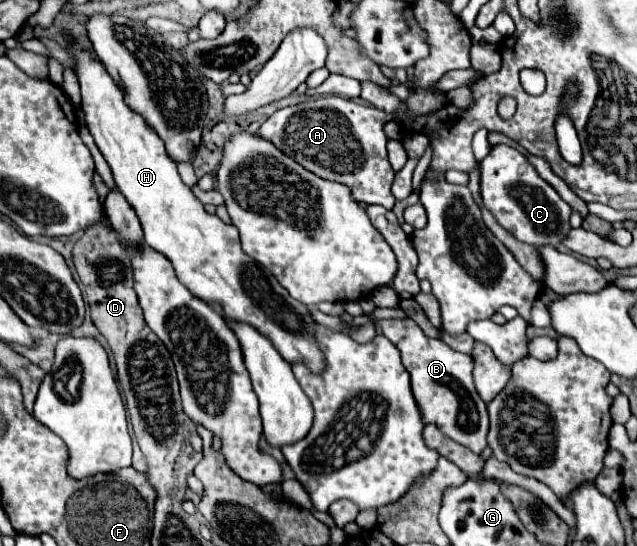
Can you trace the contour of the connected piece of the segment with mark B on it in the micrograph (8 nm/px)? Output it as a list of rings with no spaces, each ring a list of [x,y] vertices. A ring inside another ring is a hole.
[[[381,319],[375,325],[401,351],[401,361],[411,375],[413,395],[423,413],[423,421],[439,425],[447,437],[480,454],[487,443],[489,415],[485,401],[473,385],[473,357],[451,349],[441,339],[427,337],[413,319]]]

